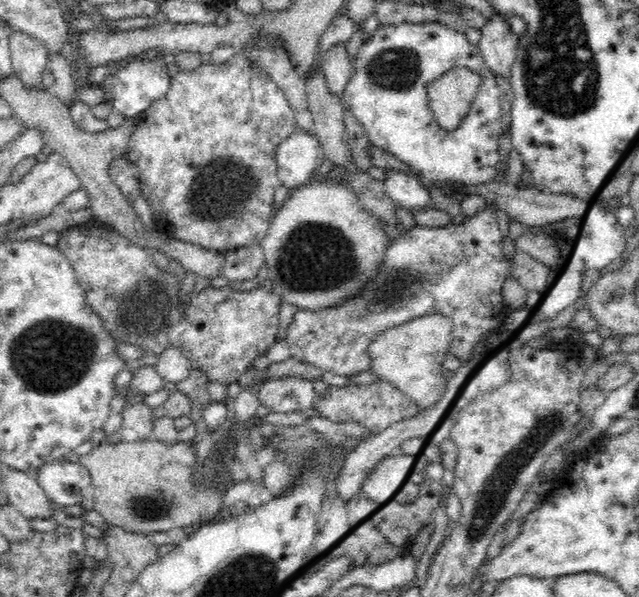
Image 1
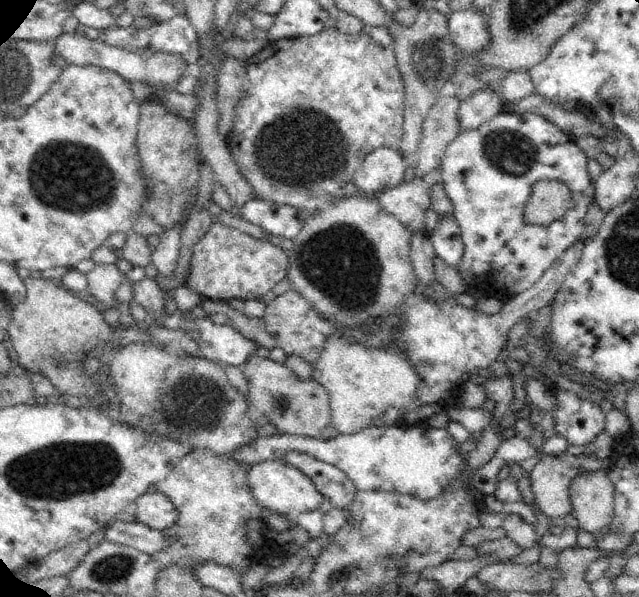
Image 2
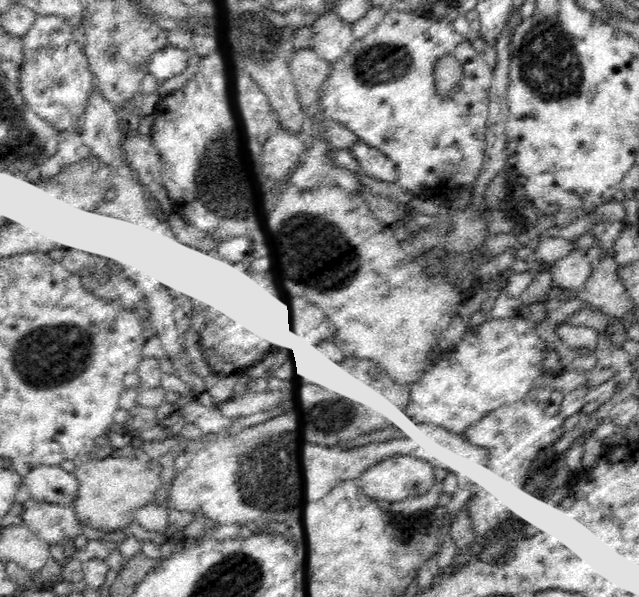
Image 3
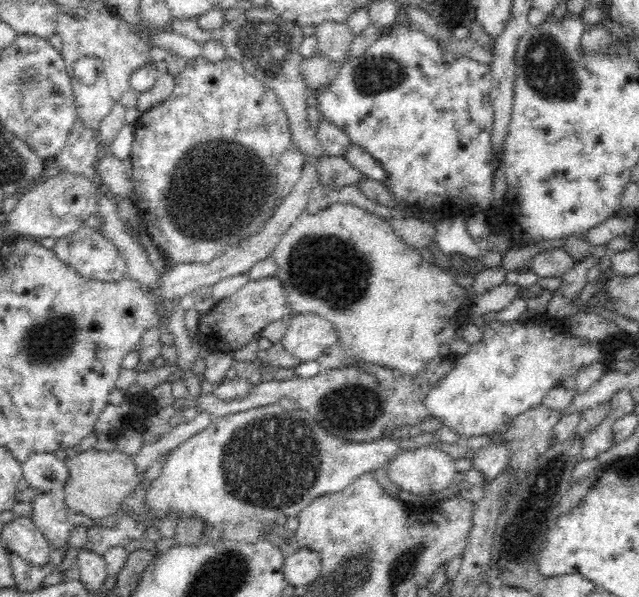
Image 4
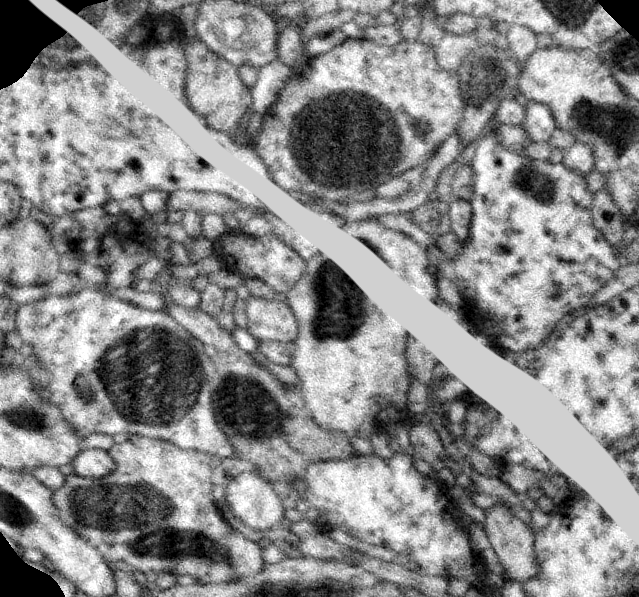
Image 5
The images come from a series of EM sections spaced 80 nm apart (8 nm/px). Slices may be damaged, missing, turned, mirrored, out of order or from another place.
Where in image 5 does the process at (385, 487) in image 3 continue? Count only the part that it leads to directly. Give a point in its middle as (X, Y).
(255, 502)

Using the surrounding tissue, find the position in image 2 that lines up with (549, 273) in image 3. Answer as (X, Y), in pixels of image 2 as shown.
(514, 424)

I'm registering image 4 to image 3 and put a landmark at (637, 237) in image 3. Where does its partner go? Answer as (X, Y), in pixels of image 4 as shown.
(635, 252)

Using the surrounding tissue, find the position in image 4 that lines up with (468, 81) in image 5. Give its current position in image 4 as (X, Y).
(252, 60)

